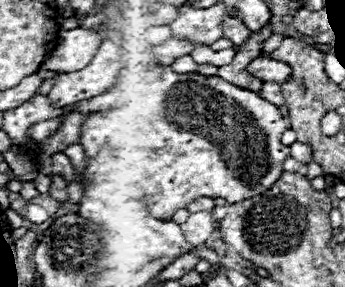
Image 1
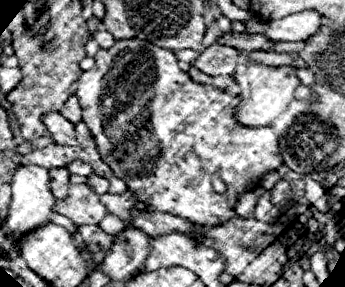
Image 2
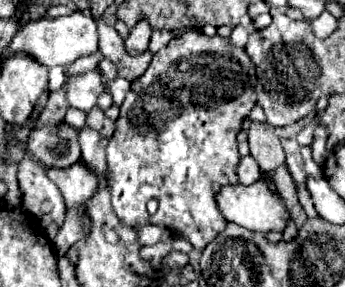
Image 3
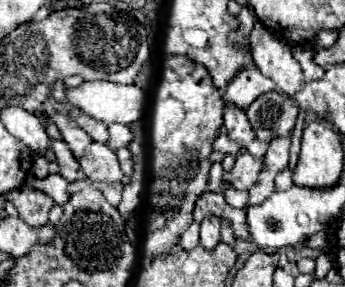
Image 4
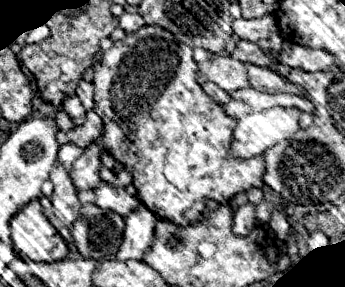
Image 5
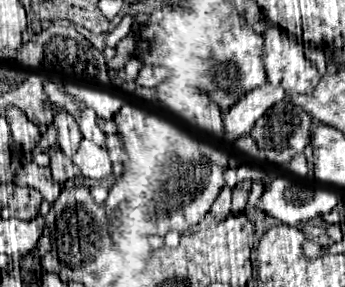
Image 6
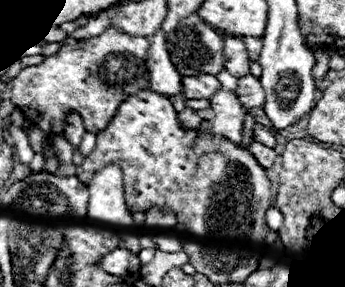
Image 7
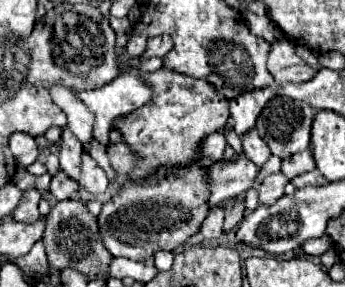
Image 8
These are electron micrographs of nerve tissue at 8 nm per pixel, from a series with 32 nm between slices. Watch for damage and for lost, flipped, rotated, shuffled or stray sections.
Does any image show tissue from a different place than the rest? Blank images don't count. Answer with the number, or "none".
none

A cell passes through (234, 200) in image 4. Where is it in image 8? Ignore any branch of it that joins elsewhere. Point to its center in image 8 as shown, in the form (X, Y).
(274, 187)

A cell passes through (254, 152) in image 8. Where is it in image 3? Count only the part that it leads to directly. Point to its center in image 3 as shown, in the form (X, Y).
(92, 150)

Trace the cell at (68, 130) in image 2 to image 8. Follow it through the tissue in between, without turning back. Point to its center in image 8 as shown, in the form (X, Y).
(234, 208)

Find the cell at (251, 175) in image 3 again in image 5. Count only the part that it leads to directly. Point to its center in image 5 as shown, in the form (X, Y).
(235, 107)

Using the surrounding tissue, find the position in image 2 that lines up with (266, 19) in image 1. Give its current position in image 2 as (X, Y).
(25, 164)

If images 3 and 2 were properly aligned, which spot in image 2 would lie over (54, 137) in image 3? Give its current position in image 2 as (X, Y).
(117, 248)

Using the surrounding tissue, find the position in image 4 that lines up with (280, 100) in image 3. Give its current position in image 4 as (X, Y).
(94, 212)

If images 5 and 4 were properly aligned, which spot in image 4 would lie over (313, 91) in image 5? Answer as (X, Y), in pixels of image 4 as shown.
(45, 101)

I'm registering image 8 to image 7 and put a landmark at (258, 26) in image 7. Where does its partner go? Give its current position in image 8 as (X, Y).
(331, 174)

